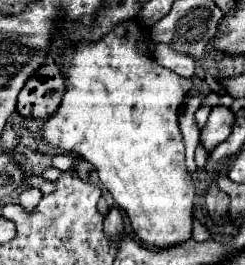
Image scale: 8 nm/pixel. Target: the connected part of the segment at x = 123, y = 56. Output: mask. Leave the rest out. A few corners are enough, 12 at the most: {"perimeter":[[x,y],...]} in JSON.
{"perimeter":[[118,23],[64,53],[42,139],[156,247],[190,239],[192,81]]}

